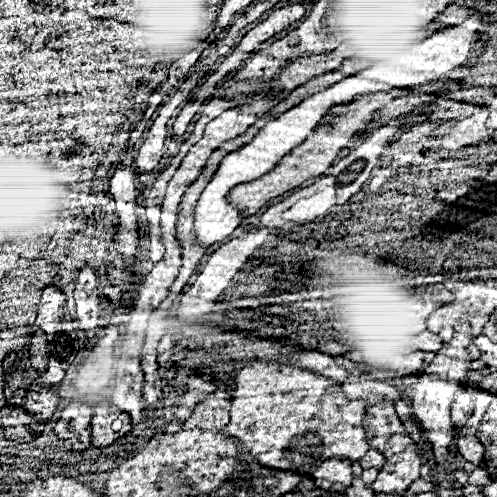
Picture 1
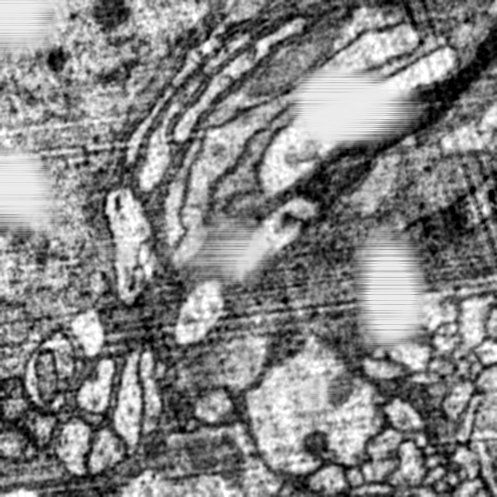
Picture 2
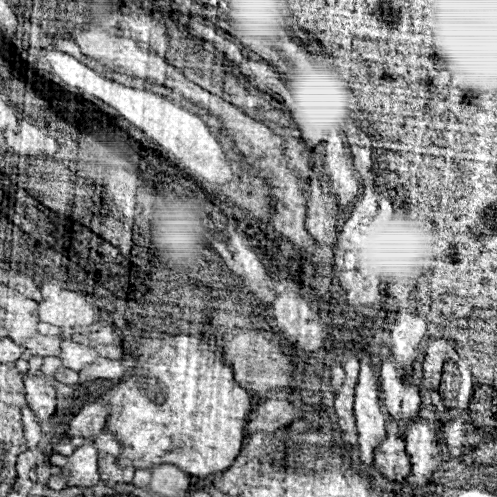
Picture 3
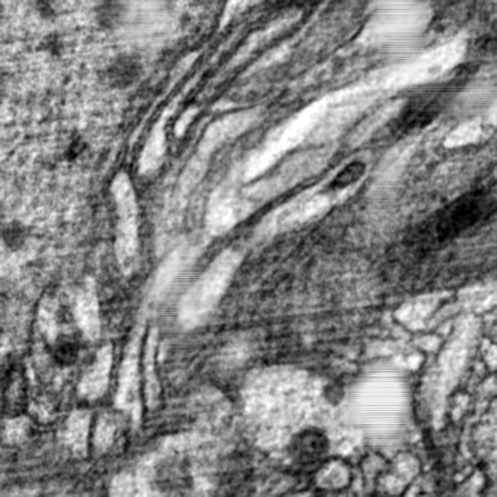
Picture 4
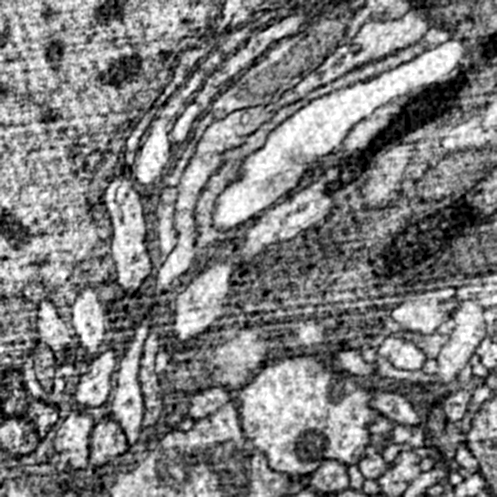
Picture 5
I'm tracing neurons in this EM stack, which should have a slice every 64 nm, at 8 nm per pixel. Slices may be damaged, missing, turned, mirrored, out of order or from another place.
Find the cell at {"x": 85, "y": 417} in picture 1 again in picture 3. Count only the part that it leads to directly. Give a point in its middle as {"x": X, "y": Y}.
{"x": 421, "y": 445}

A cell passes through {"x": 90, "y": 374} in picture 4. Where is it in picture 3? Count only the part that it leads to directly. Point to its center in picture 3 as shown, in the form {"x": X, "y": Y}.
{"x": 401, "y": 402}

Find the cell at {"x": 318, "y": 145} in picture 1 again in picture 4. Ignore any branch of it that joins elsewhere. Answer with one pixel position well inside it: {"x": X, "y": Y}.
{"x": 302, "y": 166}

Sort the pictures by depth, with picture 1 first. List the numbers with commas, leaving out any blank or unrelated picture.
1, 4, 5, 2, 3

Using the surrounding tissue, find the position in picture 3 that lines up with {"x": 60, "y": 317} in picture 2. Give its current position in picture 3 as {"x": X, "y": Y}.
{"x": 436, "y": 317}

